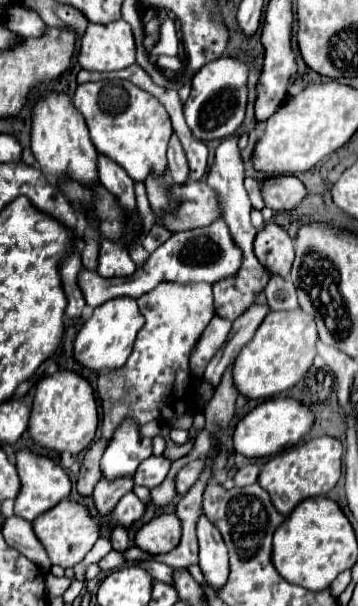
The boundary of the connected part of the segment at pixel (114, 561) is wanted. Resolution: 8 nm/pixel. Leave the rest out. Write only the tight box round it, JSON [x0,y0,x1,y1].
[98,551,124,571]

